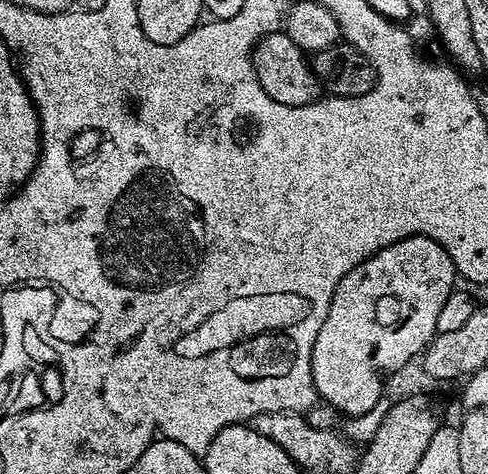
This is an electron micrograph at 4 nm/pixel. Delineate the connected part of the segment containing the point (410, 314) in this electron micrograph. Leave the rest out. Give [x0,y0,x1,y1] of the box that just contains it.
[313,234,458,416]

